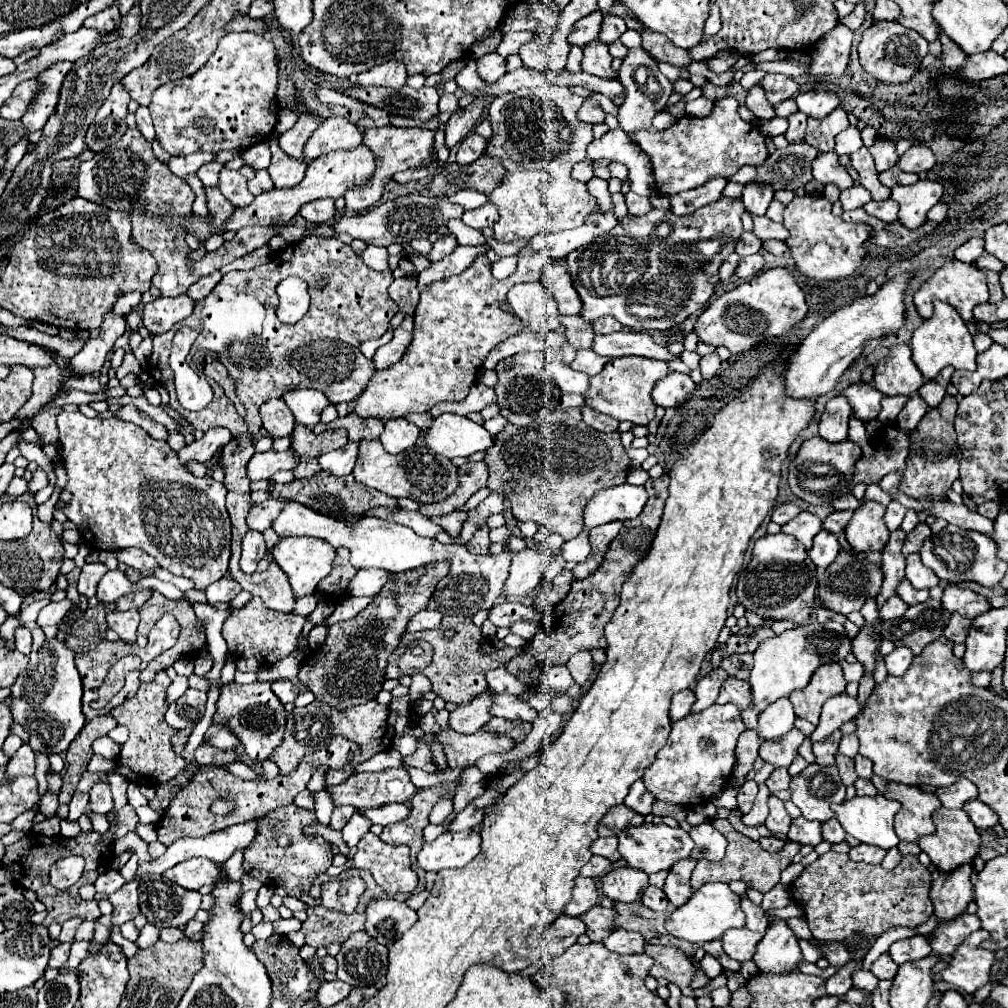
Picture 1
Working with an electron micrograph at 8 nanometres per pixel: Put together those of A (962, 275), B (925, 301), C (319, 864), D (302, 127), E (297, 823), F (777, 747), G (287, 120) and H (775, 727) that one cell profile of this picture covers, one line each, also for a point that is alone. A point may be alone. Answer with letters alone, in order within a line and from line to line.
A B
C E
D
F
G
H

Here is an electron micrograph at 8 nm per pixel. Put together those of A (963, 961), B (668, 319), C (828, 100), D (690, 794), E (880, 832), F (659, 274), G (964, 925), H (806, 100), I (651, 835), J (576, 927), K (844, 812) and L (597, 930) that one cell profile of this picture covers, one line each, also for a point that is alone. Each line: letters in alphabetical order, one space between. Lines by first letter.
A
B F
C H
D
E K
G
I
J
L

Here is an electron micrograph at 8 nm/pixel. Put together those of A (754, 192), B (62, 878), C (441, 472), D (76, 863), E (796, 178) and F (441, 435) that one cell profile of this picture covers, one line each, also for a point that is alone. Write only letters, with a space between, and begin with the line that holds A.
A
B D
C
E
F

